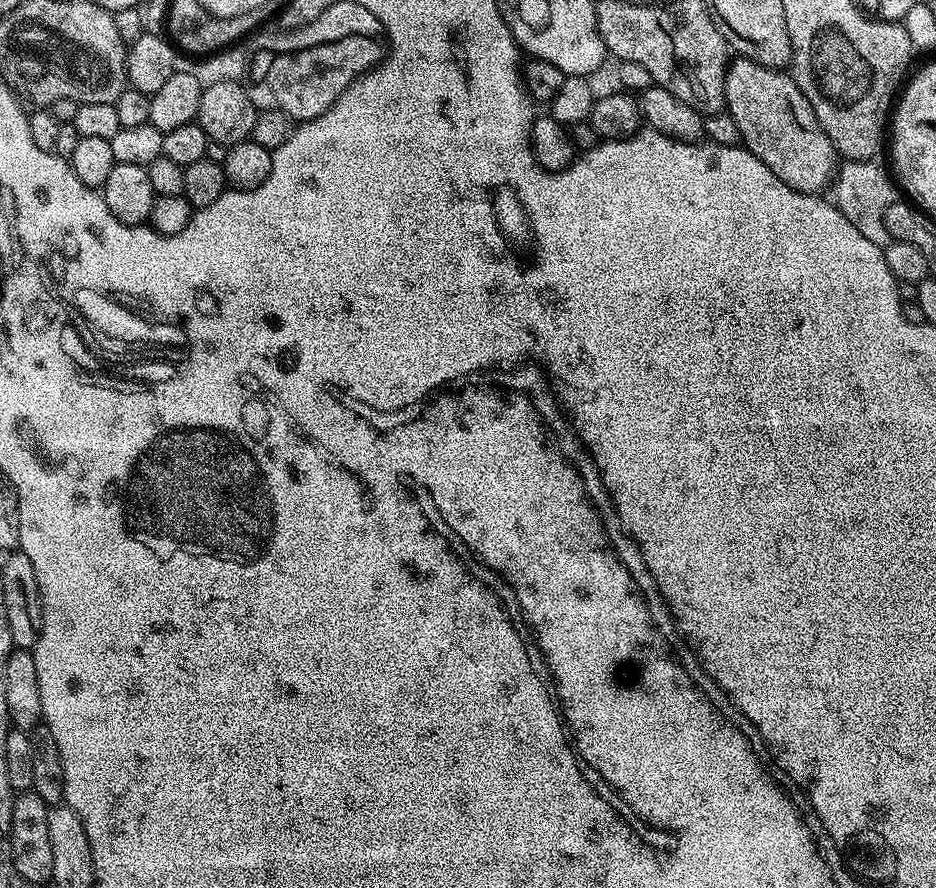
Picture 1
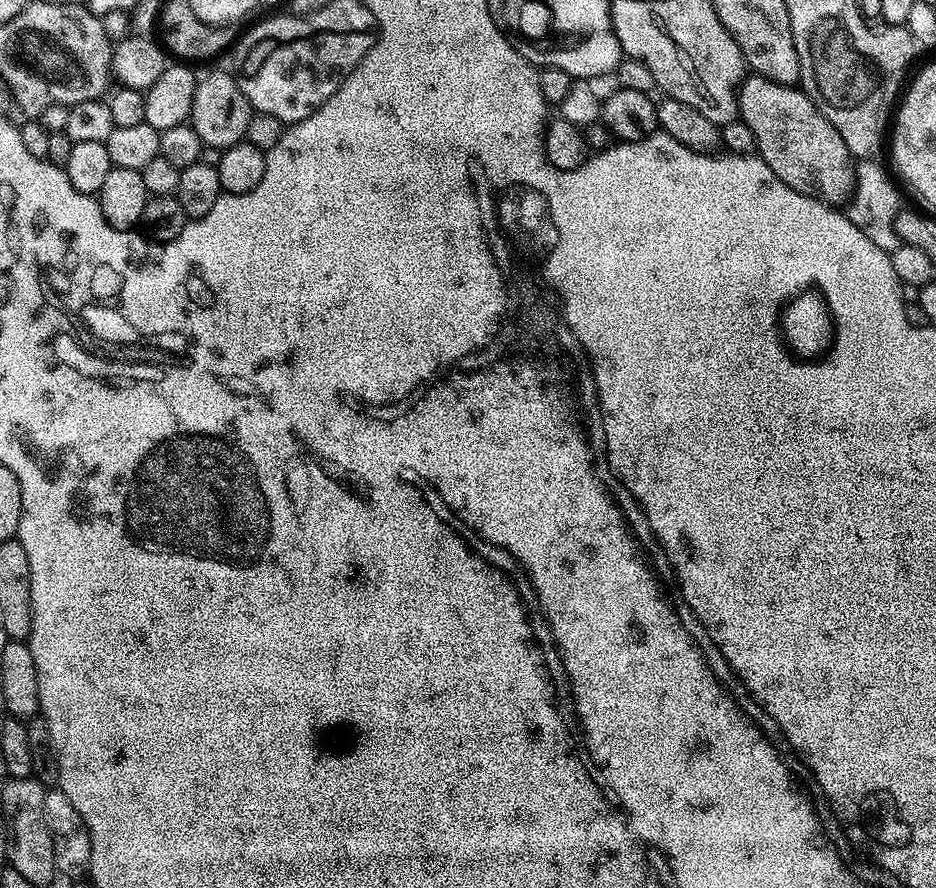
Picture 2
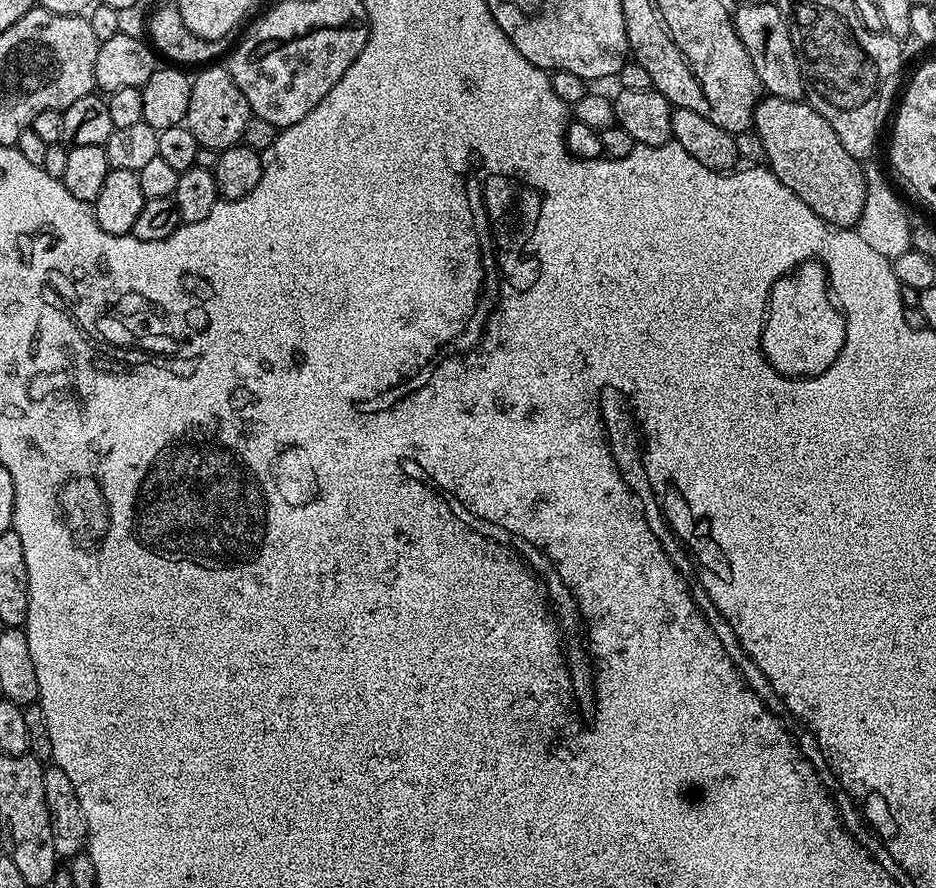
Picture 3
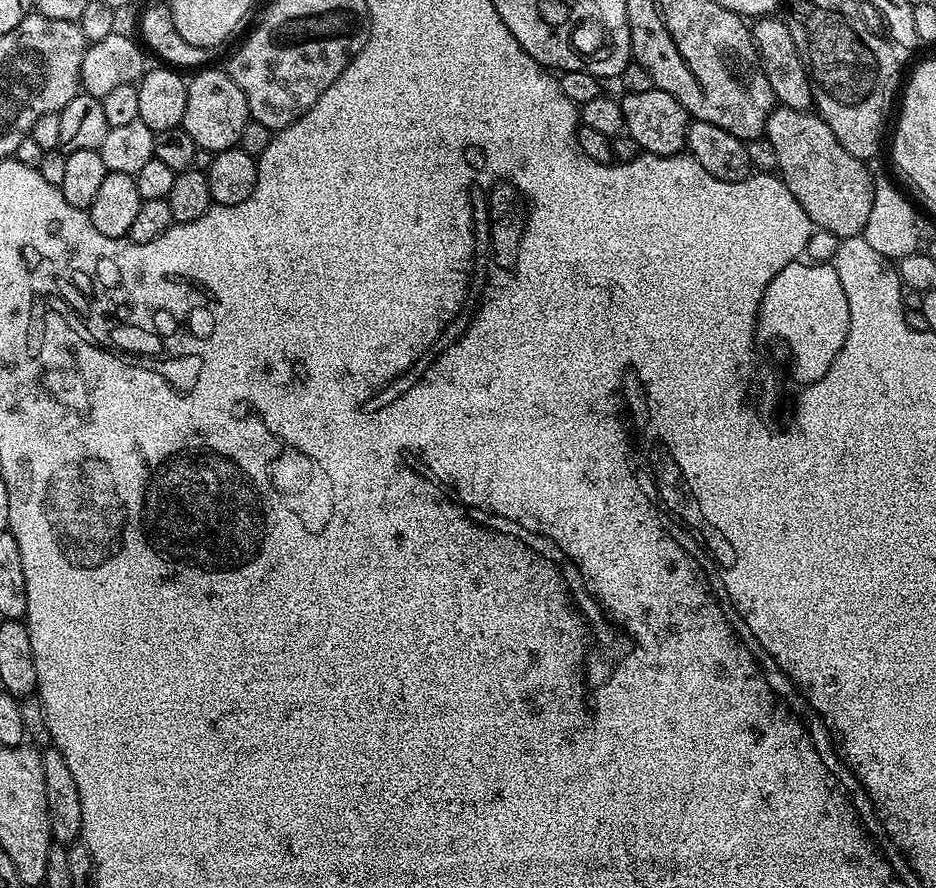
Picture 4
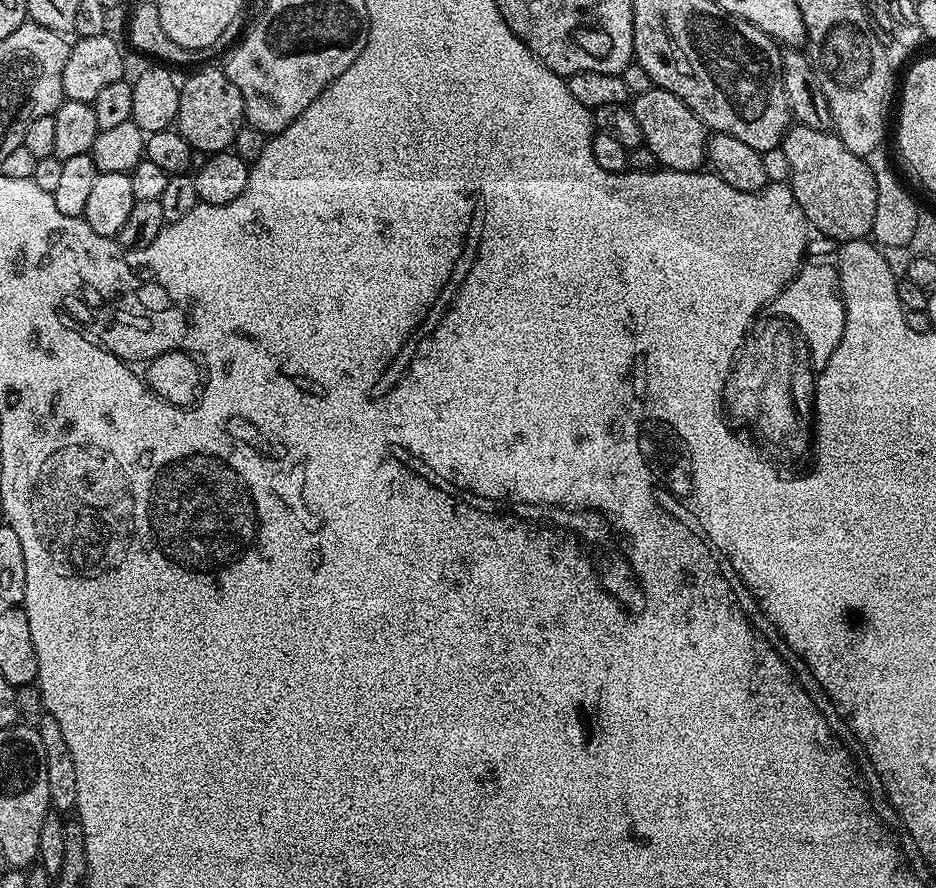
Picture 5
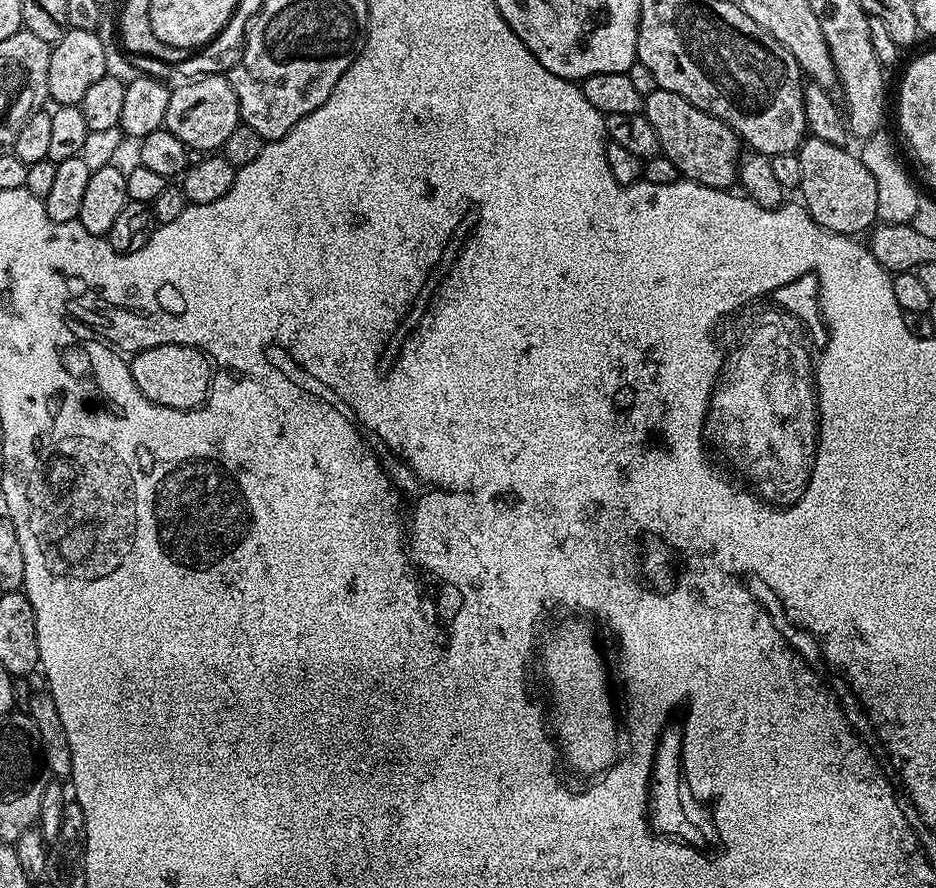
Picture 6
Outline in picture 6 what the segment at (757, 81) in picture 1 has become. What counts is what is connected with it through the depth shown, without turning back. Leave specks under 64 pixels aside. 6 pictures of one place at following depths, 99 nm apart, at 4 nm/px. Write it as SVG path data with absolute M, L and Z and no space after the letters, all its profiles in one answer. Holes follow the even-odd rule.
M809 135L796 152L798 166L802 169L802 182L798 189L803 207L814 218L816 225L826 232L838 236L855 237L856 232L867 233L878 220L878 182L874 182L874 174L866 170L866 166L860 160L855 151L839 148L822 138L814 138Z

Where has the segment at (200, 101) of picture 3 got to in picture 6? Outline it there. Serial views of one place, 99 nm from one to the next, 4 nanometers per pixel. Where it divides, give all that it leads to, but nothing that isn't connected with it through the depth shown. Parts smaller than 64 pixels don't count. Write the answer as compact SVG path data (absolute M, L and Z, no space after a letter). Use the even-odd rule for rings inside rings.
M207 74L201 80L192 80L189 84L175 85L170 94L170 103L166 105L164 127L179 138L188 148L204 151L207 154L223 149L226 138L242 122L238 98L232 84L224 74Z

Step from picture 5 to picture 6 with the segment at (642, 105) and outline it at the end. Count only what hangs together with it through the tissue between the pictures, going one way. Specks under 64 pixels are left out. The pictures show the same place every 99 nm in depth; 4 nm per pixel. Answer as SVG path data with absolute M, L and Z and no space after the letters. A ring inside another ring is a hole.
M656 88L654 94L645 96L642 111L650 126L654 126L654 134L658 134L662 155L674 162L683 179L725 190L737 183L742 141L730 126L665 88Z

